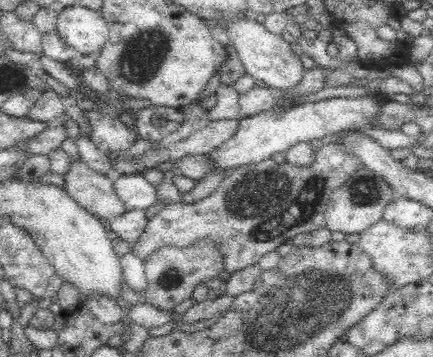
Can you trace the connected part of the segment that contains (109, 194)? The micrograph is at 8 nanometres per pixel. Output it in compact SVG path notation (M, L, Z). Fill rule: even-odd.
M81 158L72 160L64 190L81 208L104 223L128 210L114 190L114 177L91 170Z

